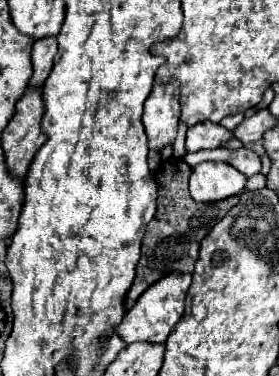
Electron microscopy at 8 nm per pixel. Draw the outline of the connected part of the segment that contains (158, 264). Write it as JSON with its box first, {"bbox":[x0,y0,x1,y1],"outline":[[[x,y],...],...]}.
{"bbox":[124,157,240,311],"outline":[[[170,157],[164,163],[160,163],[160,167],[154,173],[156,181],[160,185],[158,211],[156,211],[154,219],[148,223],[144,239],[142,239],[142,255],[136,265],[136,279],[124,299],[126,311],[162,275],[168,275],[170,271],[192,273],[194,263],[198,259],[200,241],[210,233],[214,223],[218,223],[230,211],[230,207],[234,207],[240,199],[240,195],[236,195],[236,197],[228,197],[222,201],[214,201],[214,203],[196,203],[194,199],[190,199],[190,193],[188,193],[190,171],[192,171],[190,165],[184,163],[182,157]]]}

